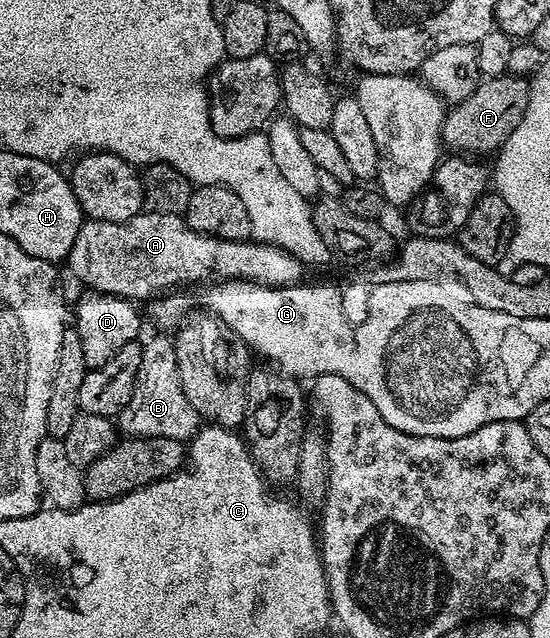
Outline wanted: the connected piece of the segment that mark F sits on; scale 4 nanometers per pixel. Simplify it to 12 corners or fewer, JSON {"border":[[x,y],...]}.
{"border":[[483,80],[442,121],[454,155],[501,149],[530,81]]}

